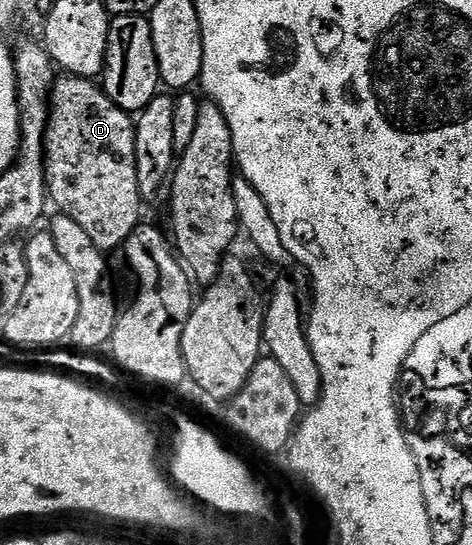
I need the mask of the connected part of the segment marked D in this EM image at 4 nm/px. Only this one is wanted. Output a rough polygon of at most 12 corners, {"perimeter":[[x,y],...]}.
{"perimeter":[[85,76],[50,94],[46,191],[102,253],[143,223],[135,117]]}

